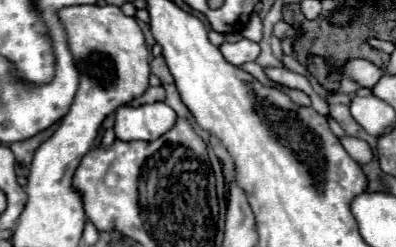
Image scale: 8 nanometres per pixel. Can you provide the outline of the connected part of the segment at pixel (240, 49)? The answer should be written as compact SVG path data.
M242 38L240 42L234 42L234 44L224 42L220 46L220 52L222 52L224 60L230 62L232 66L242 66L246 62L256 60L256 56L260 54L260 46L248 38Z

